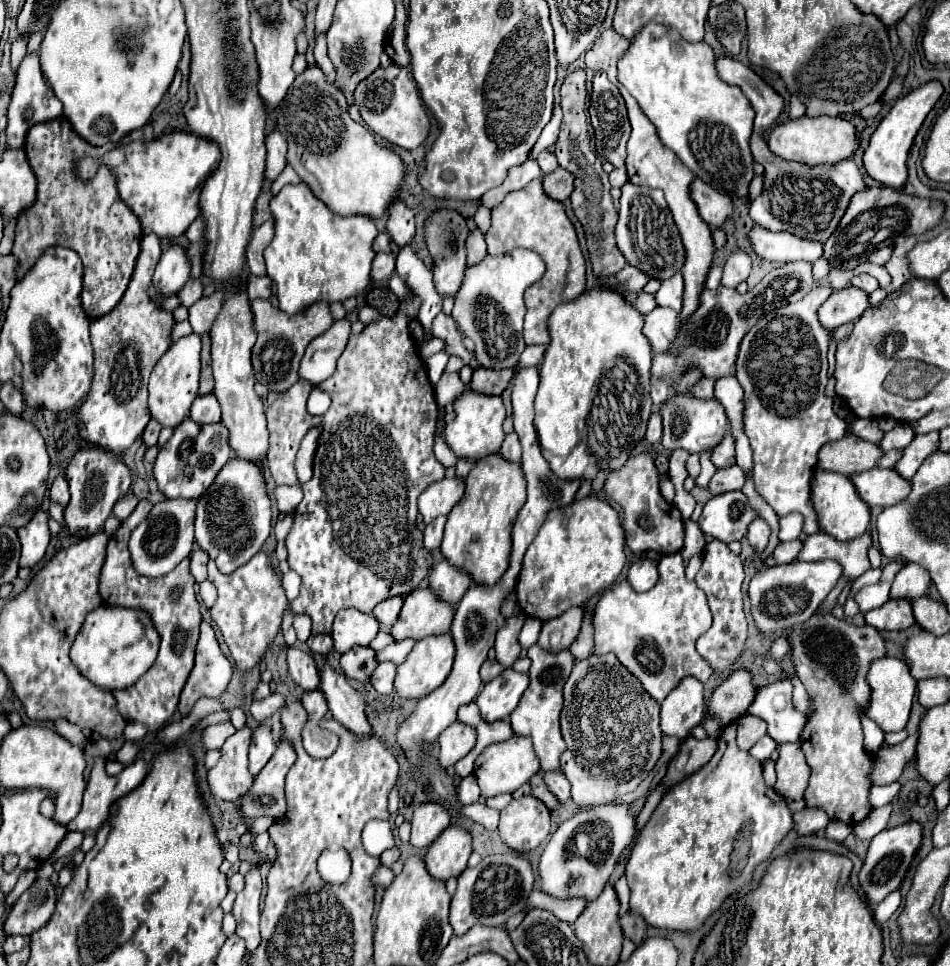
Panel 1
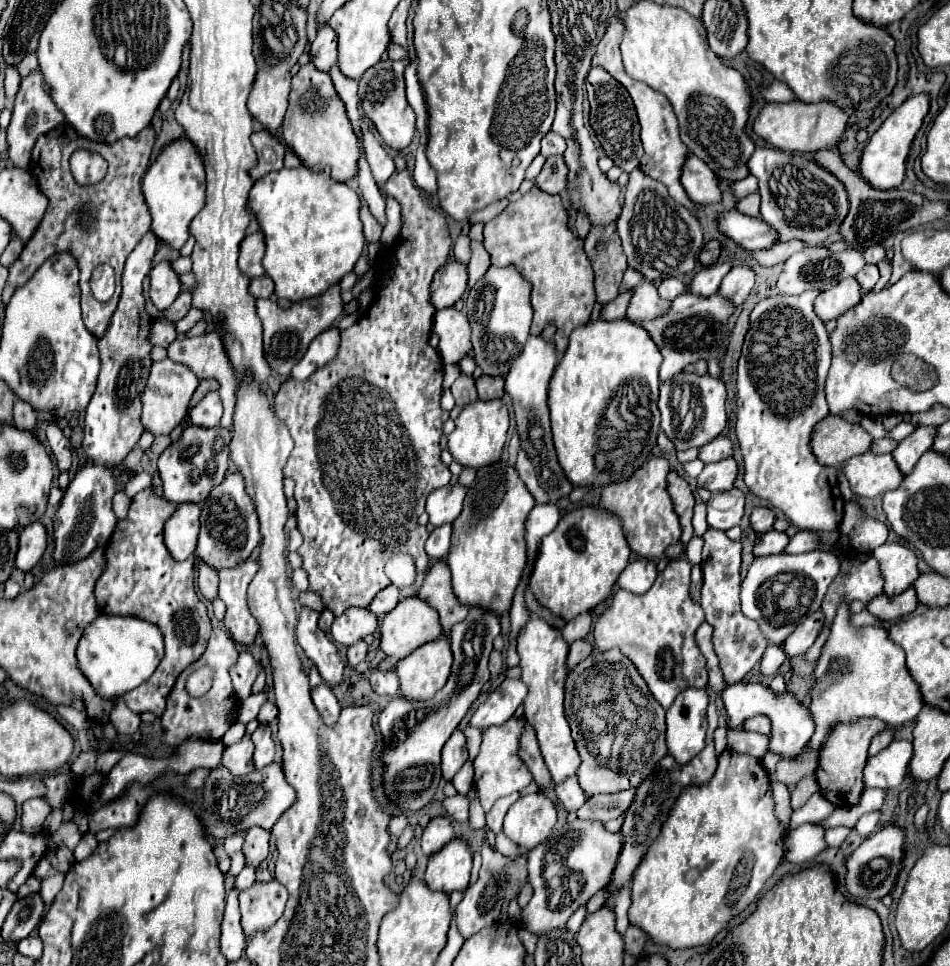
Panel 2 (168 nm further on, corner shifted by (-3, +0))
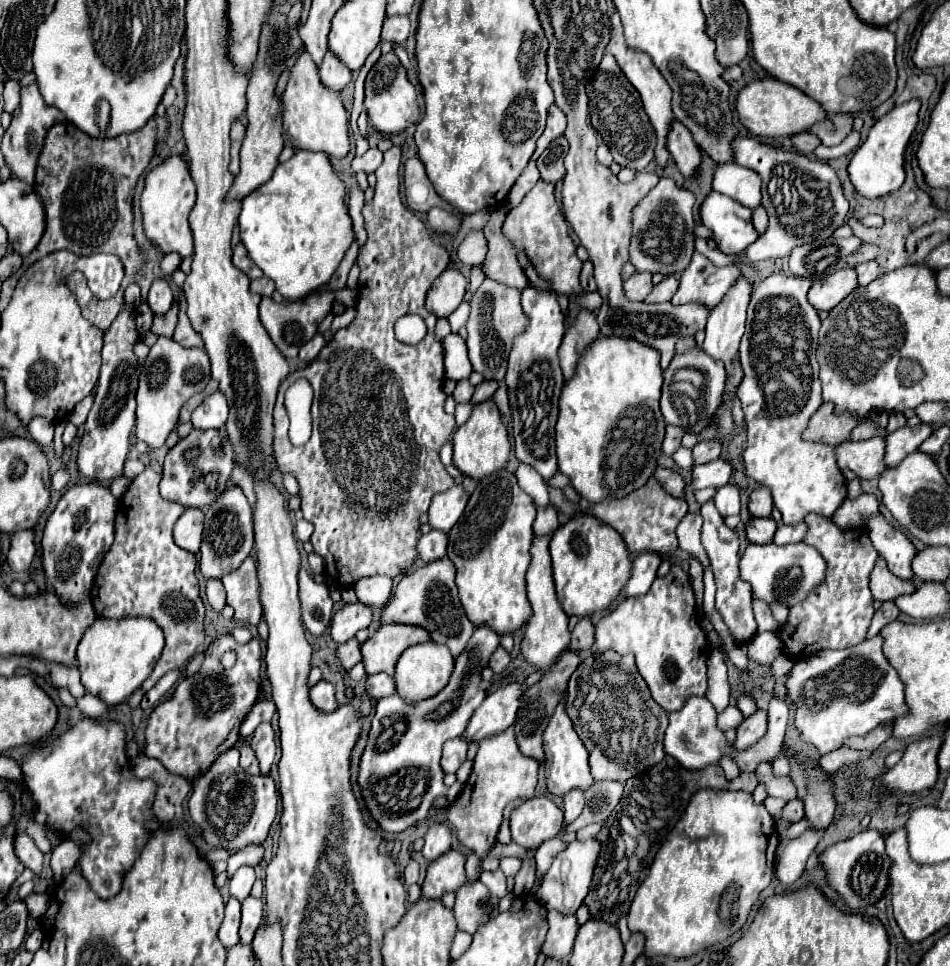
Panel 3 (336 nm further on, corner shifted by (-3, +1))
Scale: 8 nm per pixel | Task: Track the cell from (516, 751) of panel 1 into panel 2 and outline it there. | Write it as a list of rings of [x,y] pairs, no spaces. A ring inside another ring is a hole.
[[[510,719],[508,723],[504,723],[504,727],[488,727],[488,731],[482,733],[480,753],[474,759],[474,785],[484,811],[490,811],[496,799],[520,791],[532,781],[528,767],[524,767],[524,761],[518,755],[522,733],[524,733],[522,719]]]

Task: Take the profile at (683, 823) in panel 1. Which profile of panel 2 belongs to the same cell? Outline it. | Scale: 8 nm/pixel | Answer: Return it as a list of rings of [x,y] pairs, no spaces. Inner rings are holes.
[[[726,749],[720,755],[716,773],[708,783],[700,787],[684,787],[662,825],[660,835],[636,867],[632,879],[630,923],[646,931],[654,943],[662,943],[672,949],[710,943],[714,935],[726,927],[730,917],[738,915],[744,907],[756,901],[764,883],[784,859],[786,829],[778,821],[774,805],[770,779],[762,761],[734,749]]]

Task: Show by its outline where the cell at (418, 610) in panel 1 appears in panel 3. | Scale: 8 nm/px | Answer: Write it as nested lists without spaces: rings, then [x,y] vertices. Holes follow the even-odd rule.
[[[382,626],[382,628],[378,628],[378,632],[360,646],[366,674],[386,672],[388,676],[392,676],[400,654],[406,648],[410,648],[414,644],[422,644],[426,640],[430,640],[428,632],[416,630],[416,626]]]

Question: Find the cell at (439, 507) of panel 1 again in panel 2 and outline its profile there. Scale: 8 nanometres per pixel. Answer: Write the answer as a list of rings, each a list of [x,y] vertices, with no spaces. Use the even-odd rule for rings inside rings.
[[[446,485],[434,489],[426,499],[426,513],[430,515],[430,523],[436,527],[444,523],[452,523],[462,511],[464,497],[466,497],[466,489],[460,485]]]

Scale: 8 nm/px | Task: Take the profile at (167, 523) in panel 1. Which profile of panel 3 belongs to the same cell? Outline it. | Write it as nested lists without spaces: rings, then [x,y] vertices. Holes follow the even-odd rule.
[[[186,508],[174,526],[174,542],[180,548],[196,554],[200,548],[202,524],[204,524],[204,512],[196,508]]]

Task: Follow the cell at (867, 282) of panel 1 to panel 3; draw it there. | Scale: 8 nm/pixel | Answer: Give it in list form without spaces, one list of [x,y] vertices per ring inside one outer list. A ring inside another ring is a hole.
[[[872,260],[872,262],[862,262],[856,266],[856,272],[858,272],[858,284],[860,286],[868,286],[878,274],[880,274],[880,268],[878,264]]]

